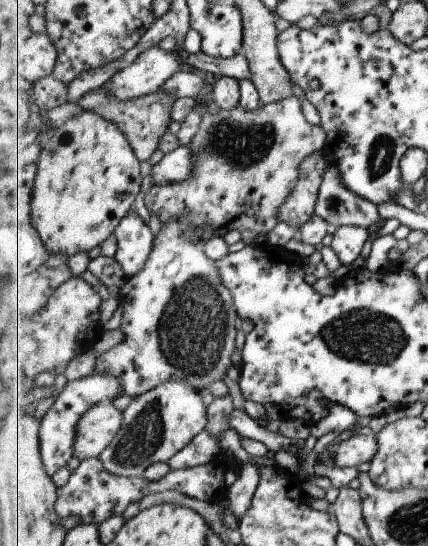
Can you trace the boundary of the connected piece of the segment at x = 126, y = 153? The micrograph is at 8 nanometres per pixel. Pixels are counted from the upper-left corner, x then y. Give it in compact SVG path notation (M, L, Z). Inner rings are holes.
M86 110L79 117L66 121L57 129L42 129L38 146L33 152L38 162L34 183L31 219L46 248L53 257L69 259L78 253L101 247L115 233L123 218L129 214L141 191L141 163L126 134L115 122Z

